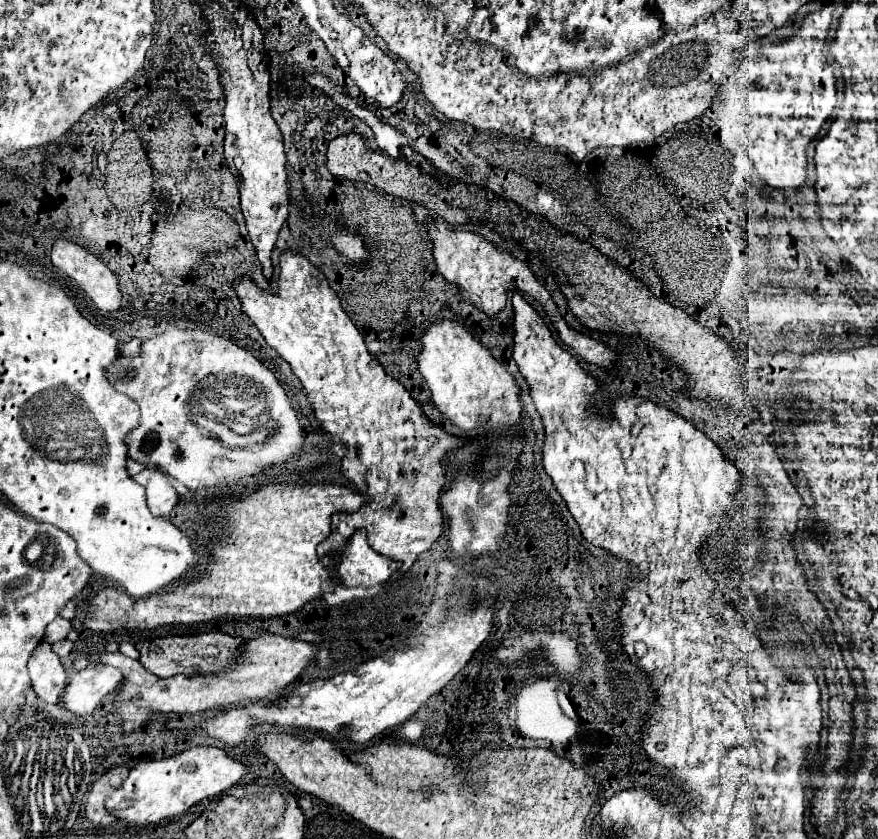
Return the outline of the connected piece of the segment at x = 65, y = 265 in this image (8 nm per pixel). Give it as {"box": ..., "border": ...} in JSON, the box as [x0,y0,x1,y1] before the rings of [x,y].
{"box":[51,239,121,313],"border":[[[59,239],[51,249],[51,261],[67,277],[71,277],[73,281],[79,283],[79,287],[91,297],[91,301],[95,303],[95,307],[99,311],[111,313],[111,311],[117,311],[121,307],[121,291],[119,291],[119,283],[117,283],[115,275],[109,271],[107,265],[103,265],[93,253],[89,253],[81,245],[77,245],[73,241],[67,241],[67,239]]]}

